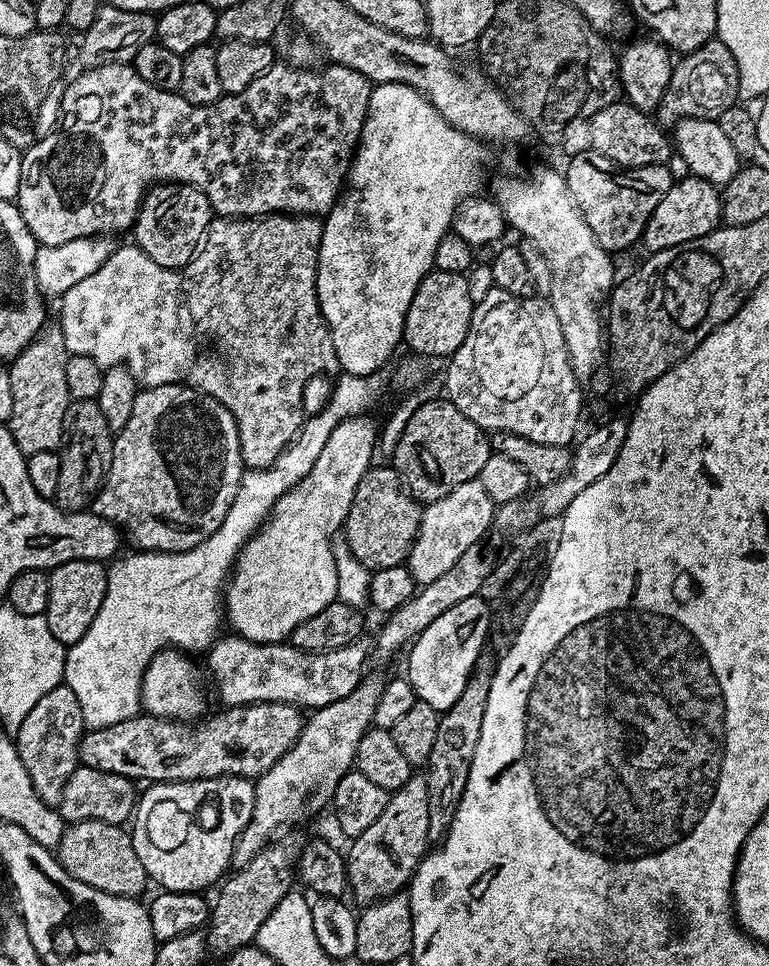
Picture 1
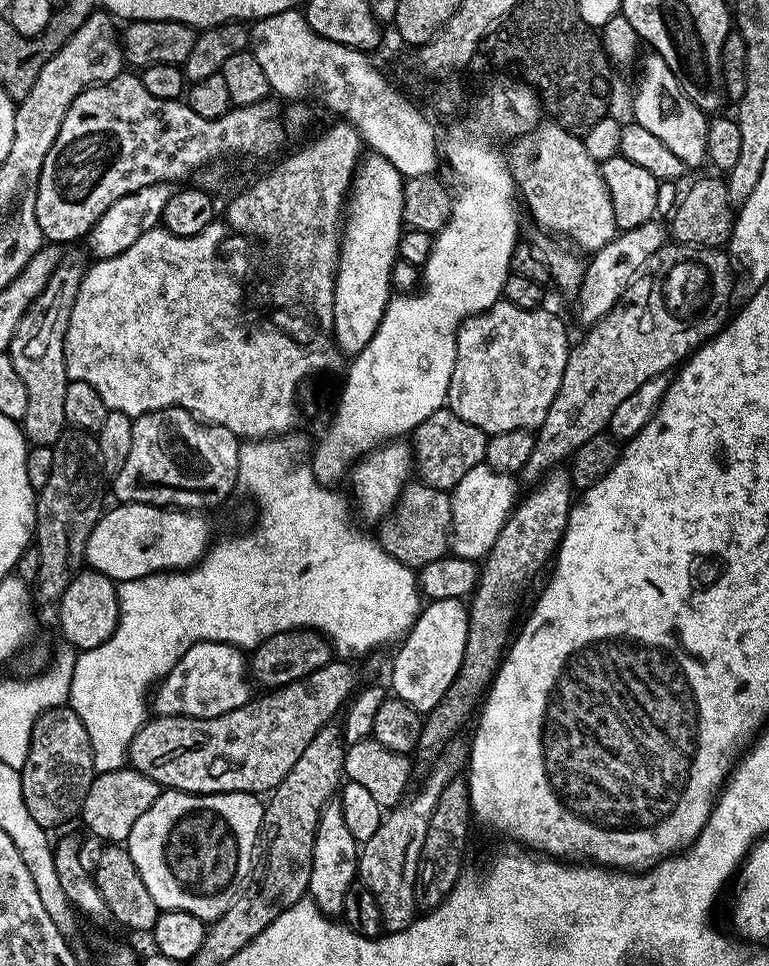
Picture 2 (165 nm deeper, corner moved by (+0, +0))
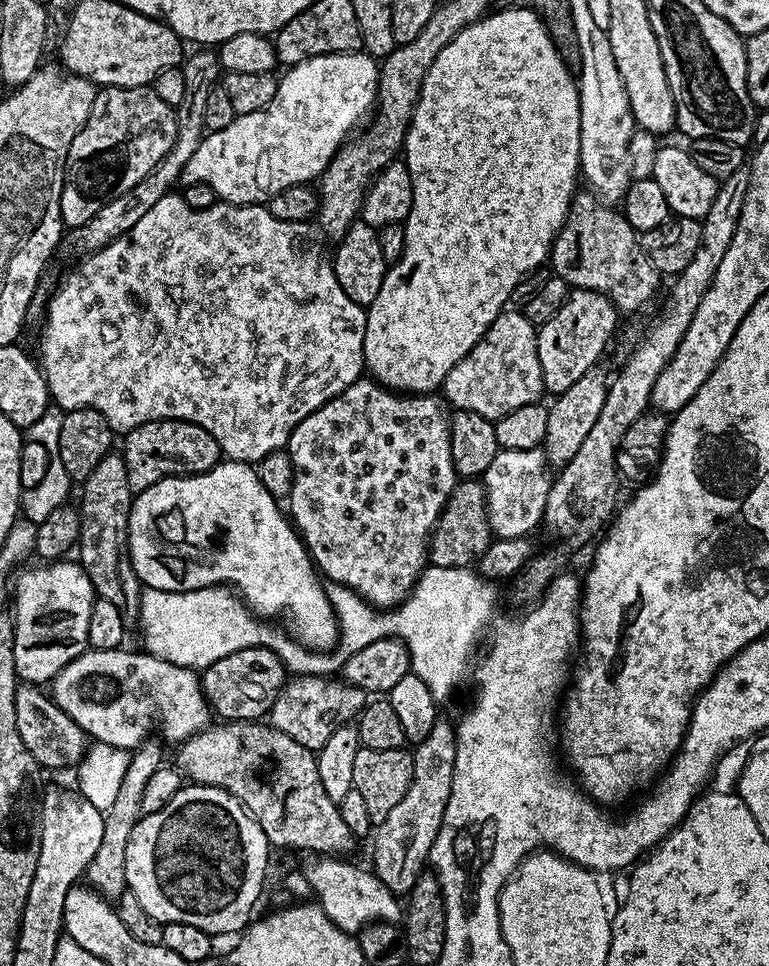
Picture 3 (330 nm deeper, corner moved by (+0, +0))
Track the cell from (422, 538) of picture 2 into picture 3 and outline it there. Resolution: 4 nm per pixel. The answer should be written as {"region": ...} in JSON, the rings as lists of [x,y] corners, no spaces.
{"region":[[[476,478],[461,479],[450,494],[444,512],[428,542],[428,559],[434,568],[466,568],[475,565],[492,543],[494,533],[488,525],[488,503],[483,483]]]}

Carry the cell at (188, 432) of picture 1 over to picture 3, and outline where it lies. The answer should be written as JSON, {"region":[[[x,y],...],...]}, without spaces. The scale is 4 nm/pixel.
{"region":[[[151,420],[133,428],[123,437],[122,455],[126,462],[126,474],[133,490],[143,490],[154,482],[165,480],[167,476],[187,476],[198,472],[208,472],[215,464],[221,463],[222,453],[218,442],[202,426],[187,424],[184,420]]]}

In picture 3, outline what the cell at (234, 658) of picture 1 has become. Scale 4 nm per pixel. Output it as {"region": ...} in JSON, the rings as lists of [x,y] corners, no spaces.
{"region":[[[120,648],[86,650],[50,682],[53,703],[69,715],[88,738],[115,748],[135,750],[149,739],[152,724],[160,724],[159,735],[165,741],[180,742],[209,727],[214,713],[197,669],[159,660],[143,650],[124,651]]]}

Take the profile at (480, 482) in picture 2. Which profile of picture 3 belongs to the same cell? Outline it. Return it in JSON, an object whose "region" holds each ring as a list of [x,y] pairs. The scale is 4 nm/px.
{"region":[[[540,448],[502,450],[485,470],[482,483],[488,503],[488,525],[499,538],[528,536],[541,527],[554,476]]]}

